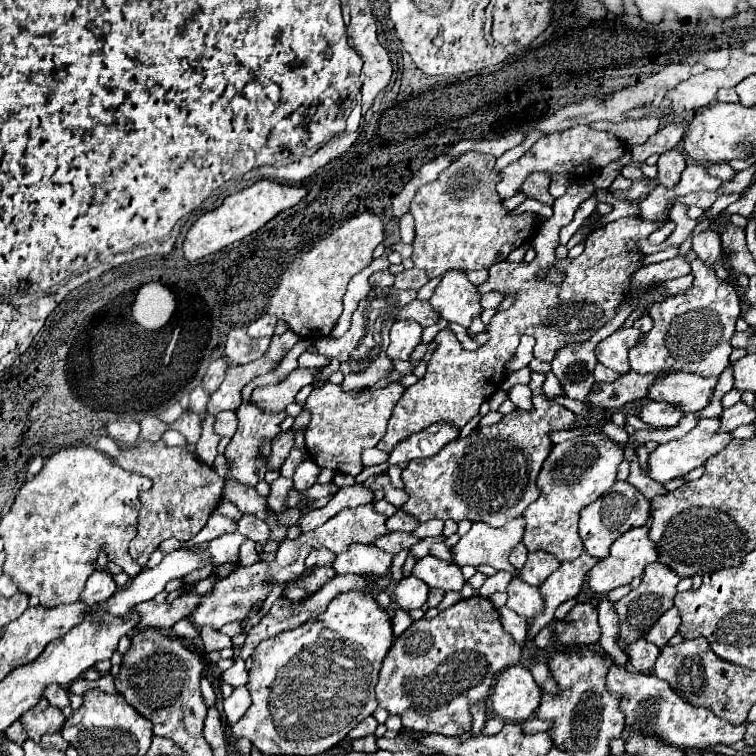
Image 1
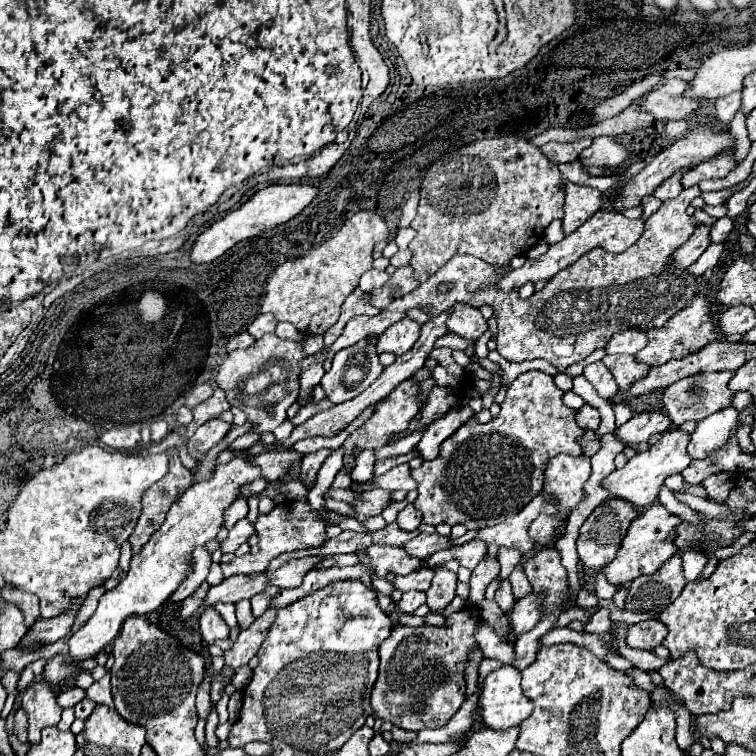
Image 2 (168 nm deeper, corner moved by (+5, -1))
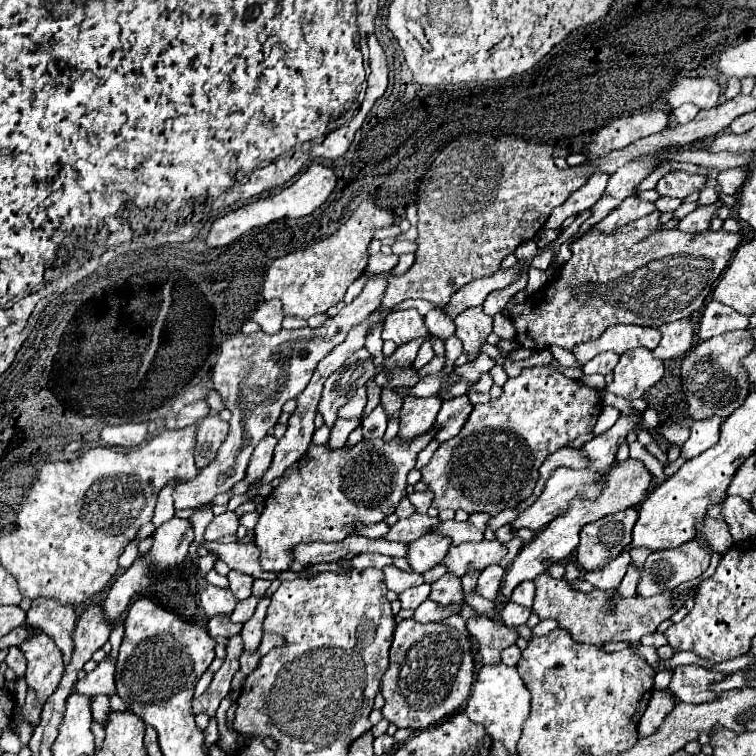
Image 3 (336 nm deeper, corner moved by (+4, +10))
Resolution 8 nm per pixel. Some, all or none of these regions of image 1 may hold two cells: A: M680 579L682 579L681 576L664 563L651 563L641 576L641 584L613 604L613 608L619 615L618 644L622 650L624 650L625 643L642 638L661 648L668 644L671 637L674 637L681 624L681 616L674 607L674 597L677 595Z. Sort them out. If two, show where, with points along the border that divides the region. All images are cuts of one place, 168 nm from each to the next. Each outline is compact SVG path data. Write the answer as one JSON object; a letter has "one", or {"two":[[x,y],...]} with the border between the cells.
{"A":{"two":[[673,605],[648,629],[644,635],[645,637]]}}

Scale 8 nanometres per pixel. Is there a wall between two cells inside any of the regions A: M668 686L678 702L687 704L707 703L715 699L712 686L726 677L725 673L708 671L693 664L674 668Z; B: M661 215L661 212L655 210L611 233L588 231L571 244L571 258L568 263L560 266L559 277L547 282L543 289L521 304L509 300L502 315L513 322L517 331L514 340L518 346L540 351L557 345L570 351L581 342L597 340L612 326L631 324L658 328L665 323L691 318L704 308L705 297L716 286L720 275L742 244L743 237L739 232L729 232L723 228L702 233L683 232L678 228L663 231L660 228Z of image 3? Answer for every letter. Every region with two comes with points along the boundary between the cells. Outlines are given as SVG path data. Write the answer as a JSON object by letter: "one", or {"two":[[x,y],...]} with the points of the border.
{"A":"one","B":"one"}

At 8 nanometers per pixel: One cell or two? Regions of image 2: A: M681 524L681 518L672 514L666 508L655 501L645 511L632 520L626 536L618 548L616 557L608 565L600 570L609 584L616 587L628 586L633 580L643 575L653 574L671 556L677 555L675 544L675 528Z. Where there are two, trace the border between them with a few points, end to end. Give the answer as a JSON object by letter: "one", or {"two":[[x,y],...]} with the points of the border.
{"A":"one"}

